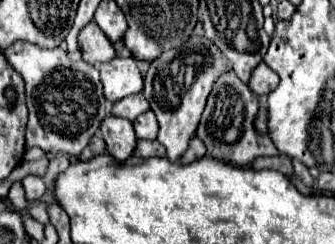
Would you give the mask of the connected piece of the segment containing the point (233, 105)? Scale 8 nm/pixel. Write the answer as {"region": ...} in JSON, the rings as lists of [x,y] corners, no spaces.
{"region":[[[229,69],[221,73],[213,85],[213,91],[207,99],[207,107],[203,111],[203,117],[197,129],[197,137],[207,147],[207,155],[239,167],[249,165],[255,157],[261,157],[261,155],[277,155],[279,151],[275,149],[273,141],[269,141],[267,135],[259,135],[253,129],[257,111],[259,111],[257,95],[249,91],[249,87],[235,75],[235,71]]]}

